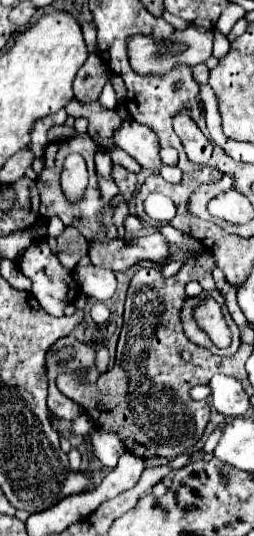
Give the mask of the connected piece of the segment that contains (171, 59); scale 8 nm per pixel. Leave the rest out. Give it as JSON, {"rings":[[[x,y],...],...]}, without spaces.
{"rings":[[[193,25],[187,27],[185,31],[175,31],[169,39],[155,39],[143,33],[135,33],[131,35],[131,39],[127,39],[129,63],[137,75],[167,75],[167,71],[171,71],[177,63],[193,67],[197,63],[207,61],[211,57],[211,49],[213,49],[213,33],[209,29]]]}

